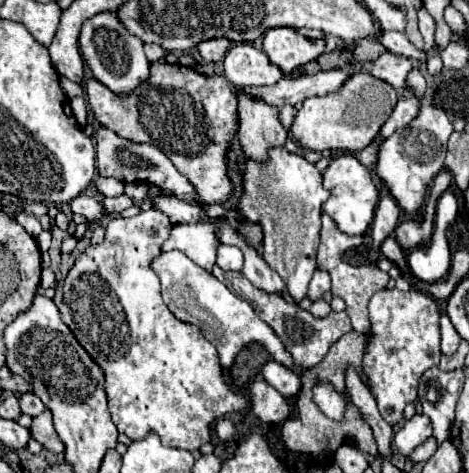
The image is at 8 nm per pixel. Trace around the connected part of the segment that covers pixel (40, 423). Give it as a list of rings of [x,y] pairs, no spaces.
[[[43,411],[39,417],[33,419],[31,437],[35,437],[35,441],[39,441],[45,449],[49,449],[53,453],[63,453],[65,451],[65,445],[59,439],[59,435],[53,427],[53,419],[51,419],[49,411]]]

